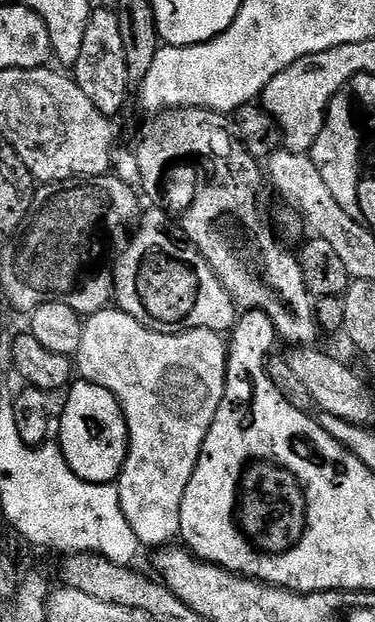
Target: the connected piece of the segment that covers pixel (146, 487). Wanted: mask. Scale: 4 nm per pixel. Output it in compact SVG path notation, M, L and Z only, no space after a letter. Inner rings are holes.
M108 306L86 317L81 346L77 353L77 372L89 384L123 380L127 388L118 389L119 405L127 420L129 447L123 474L117 481L120 502L129 526L136 532L140 545L158 550L170 545L180 535L183 495L191 473L203 454L203 443L215 421L217 410L227 389L228 341L218 332L154 332L137 318Z

